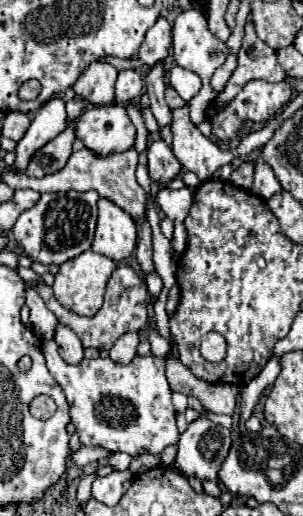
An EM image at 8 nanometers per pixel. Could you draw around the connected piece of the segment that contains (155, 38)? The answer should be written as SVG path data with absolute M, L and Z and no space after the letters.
M160 17L156 25L148 29L138 55L130 61L124 61L126 63L124 67L132 67L132 69L140 69L144 65L154 67L156 63L162 63L168 57L170 45L172 45L172 27L164 17Z

